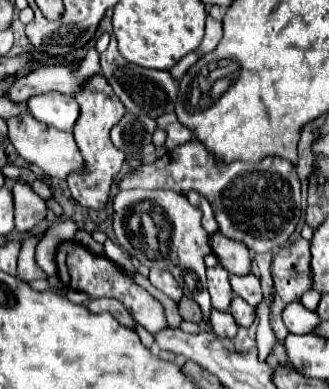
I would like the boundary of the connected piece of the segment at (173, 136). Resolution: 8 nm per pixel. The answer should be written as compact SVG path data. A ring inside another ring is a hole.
M175 114L159 116L159 118L157 118L157 124L159 124L159 128L167 130L167 142L165 142L167 150L171 150L171 148L175 148L175 146L179 146L179 144L185 144L185 142L189 142L189 140L193 138L193 132L191 132L187 126L183 126L183 124L177 120Z

